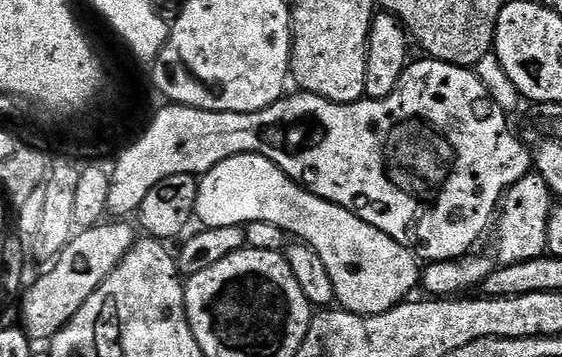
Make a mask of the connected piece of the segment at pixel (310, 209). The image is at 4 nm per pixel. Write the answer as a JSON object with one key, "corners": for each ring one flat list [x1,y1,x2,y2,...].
{"corners":[[238,154,234,158,226,158,226,162,218,162,218,166,199,177,194,216,197,221,201,220,204,228,239,228,254,222,270,222,270,226,278,226,289,237,307,244,317,252,322,258,322,263,326,265,332,283,332,295,335,303,343,311,353,312,359,316,373,316,407,301,413,295,412,287,415,284,417,287,422,280,422,268,418,263,418,257,408,248,394,242,390,234,382,234,382,230,370,226,370,222,362,222,362,218,358,218,350,210,318,198,313,191,305,185,304,189,302,185,304,184,285,174,269,157]]}

